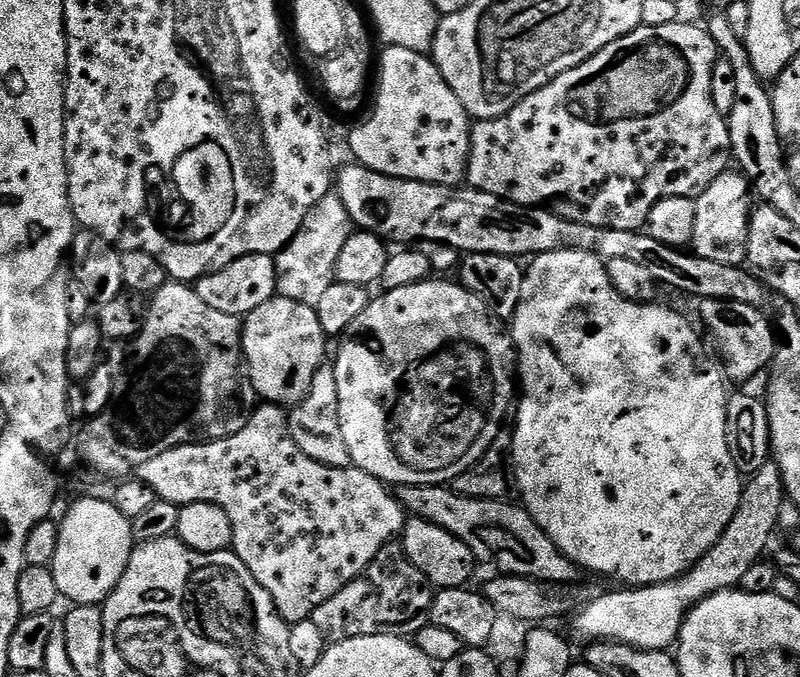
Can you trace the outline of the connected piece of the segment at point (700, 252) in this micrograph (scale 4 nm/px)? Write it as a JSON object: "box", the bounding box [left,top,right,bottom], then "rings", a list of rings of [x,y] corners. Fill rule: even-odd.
{"box":[690,170,754,266],"rings":[[[729,170],[724,172],[702,195],[695,197],[696,217],[694,218],[694,234],[690,245],[691,251],[702,258],[710,258],[710,262],[722,262],[722,266],[743,265],[748,255],[748,218],[754,207],[753,201],[748,201],[750,197],[750,185],[747,178],[739,171]]]}

